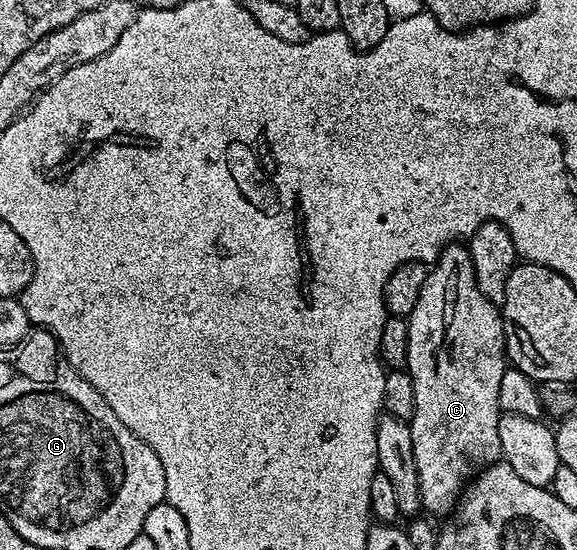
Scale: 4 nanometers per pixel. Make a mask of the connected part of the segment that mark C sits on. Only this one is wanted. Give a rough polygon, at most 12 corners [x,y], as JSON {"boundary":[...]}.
{"boundary":[[463,242],[404,262],[414,461],[447,516],[501,458],[504,317]]}

